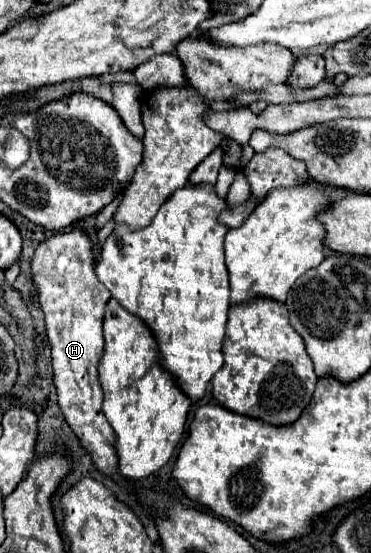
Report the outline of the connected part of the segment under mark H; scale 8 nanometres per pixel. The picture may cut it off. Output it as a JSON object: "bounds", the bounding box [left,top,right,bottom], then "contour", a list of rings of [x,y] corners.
{"bounds":[31,229,125,481],"contour":[[[81,229],[49,237],[37,247],[31,261],[31,271],[33,281],[39,289],[41,309],[45,313],[45,327],[53,355],[53,383],[65,421],[79,437],[81,445],[91,453],[97,469],[101,469],[115,481],[125,481],[121,475],[117,475],[115,435],[101,411],[103,391],[97,367],[103,355],[101,323],[105,303],[111,295],[109,291],[105,291],[105,285],[99,283],[95,275],[91,239]]]}

